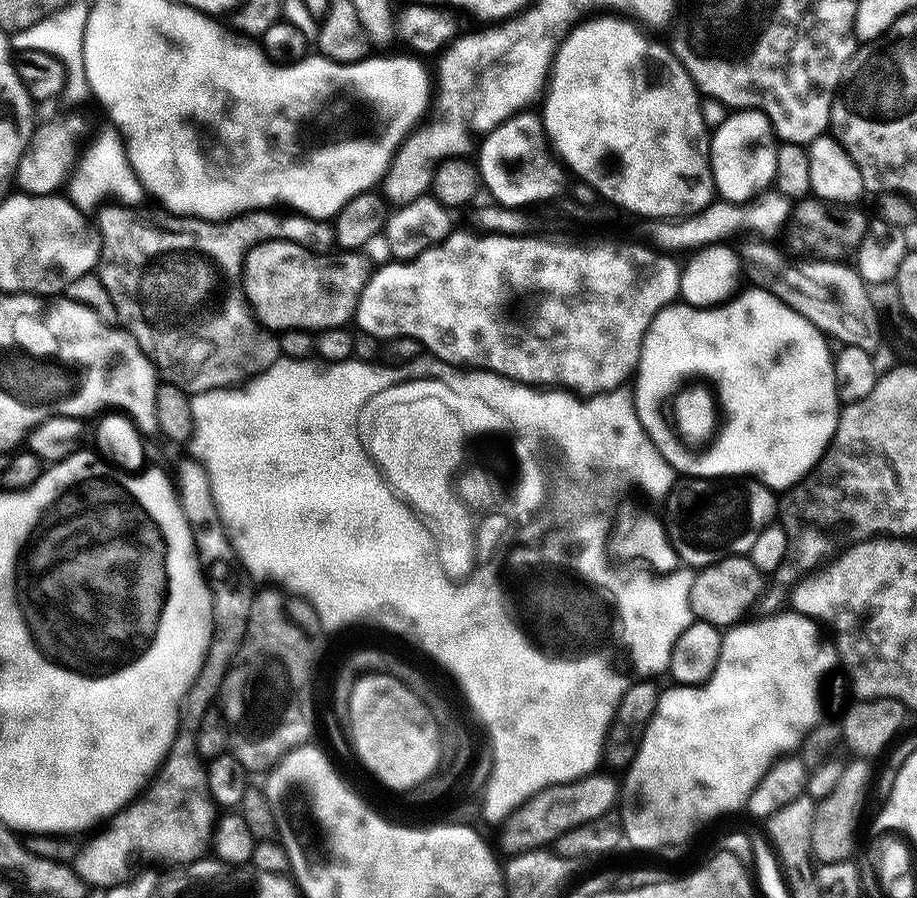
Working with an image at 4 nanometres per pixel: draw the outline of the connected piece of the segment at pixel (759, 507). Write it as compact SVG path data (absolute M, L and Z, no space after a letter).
M688 478L673 487L667 504L668 537L679 556L679 563L692 570L705 568L727 556L747 556L758 534L762 534L762 530L773 524L778 516L777 493L760 480L751 478Z

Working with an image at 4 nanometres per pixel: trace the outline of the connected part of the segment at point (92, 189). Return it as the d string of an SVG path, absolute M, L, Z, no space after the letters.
M109 130L102 133L89 149L87 147L83 151L72 175L68 177L66 195L72 205L85 214L99 209L109 198L115 198L119 203L129 206L140 206L146 200L144 182L132 169L126 141L119 132Z

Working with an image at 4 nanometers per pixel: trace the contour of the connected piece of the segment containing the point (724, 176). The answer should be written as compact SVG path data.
M756 109L731 111L709 137L708 161L717 195L732 204L745 204L767 191L775 181L778 147L776 135L764 112Z

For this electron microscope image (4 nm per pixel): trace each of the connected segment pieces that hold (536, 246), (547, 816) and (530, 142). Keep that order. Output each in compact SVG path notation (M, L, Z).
M453 230L441 244L427 248L412 260L393 259L392 264L377 267L369 276L360 295L354 317L354 324L357 324L355 327L381 342L387 342L399 336L414 338L420 343L421 349L428 351L429 348L432 351L429 353L435 359L445 360L447 364L467 366L472 370L496 372L508 380L517 380L520 384L559 386L584 398L614 392L633 379L635 370L640 364L640 351L642 342L646 338L646 330L652 325L657 314L680 295L679 278L682 264L675 255L661 251L656 246L647 248L644 244L635 244L632 240L616 240L613 244L559 244L556 240L543 240L540 236L532 236L533 234L504 236L476 232Z
M589 774L581 776L579 780L555 784L549 788L543 788L541 792L532 796L506 822L508 828L504 834L504 844L509 848L508 852L515 854L528 849L543 849L570 830L595 820L605 819L611 813L608 811L611 808L613 811L617 807L620 784L617 777L615 780L612 776L600 775Z
M521 110L509 116L506 122L499 124L478 144L480 160L478 171L483 187L493 201L505 208L523 209L524 204L536 204L539 200L551 202L561 195L560 187L564 184L565 169L550 147L544 134L544 121L532 110Z

